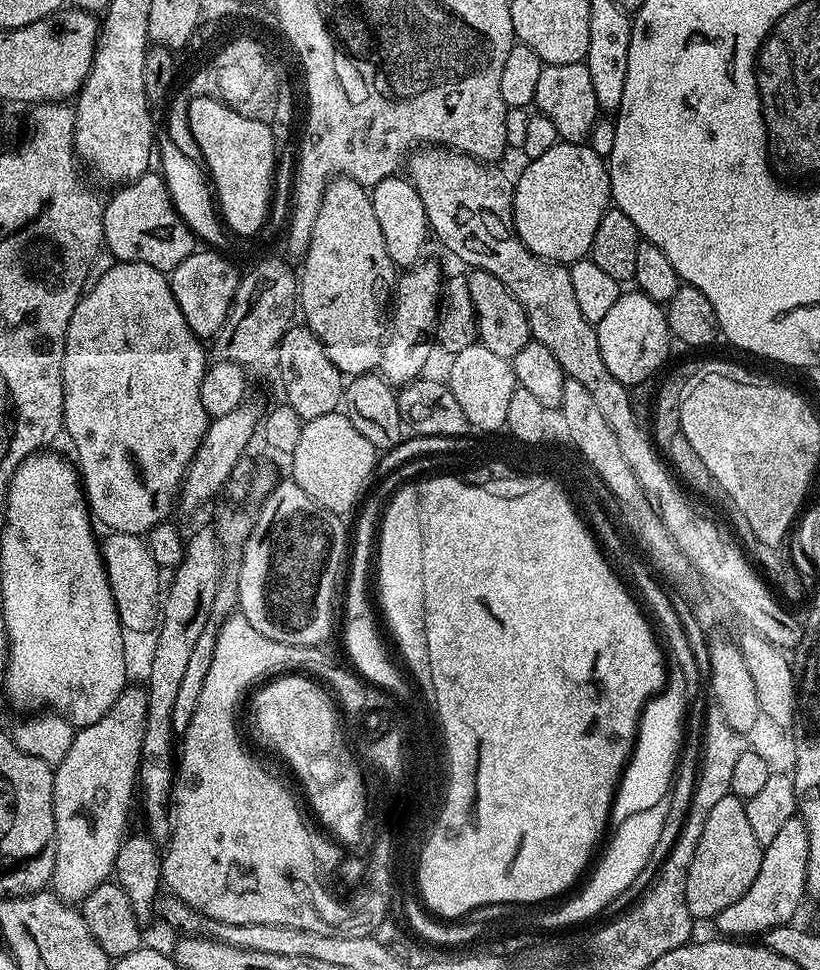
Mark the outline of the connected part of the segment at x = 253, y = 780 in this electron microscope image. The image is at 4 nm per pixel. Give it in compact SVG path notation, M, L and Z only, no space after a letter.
M239 614L229 616L223 624L219 625L216 633L216 645L214 646L214 658L210 661L210 671L206 673L206 682L202 685L202 694L198 697L198 710L194 710L194 718L190 718L190 726L182 733L184 749L181 752L179 749L178 752L178 779L174 784L172 835L166 844L168 852L166 848L160 862L160 875L163 887L171 895L182 901L183 904L191 906L201 916L208 917L209 921L217 920L223 924L253 924L254 922L262 922L263 924L273 924L274 926L298 926L302 930L314 930L318 934L326 934L327 936L346 936L349 935L350 929L348 909L336 896L328 900L332 892L329 891L326 884L316 884L316 876L312 876L312 852L308 852L308 836L304 836L304 828L300 828L300 820L296 820L296 813L302 810L301 805L284 789L284 784L278 777L271 776L244 749L244 744L240 741L239 734L236 733L236 707L240 704L240 695L248 691L248 693L251 693L261 682L279 676L280 673L276 671L276 668L282 674L291 673L292 670L288 667L288 664L300 664L300 660L311 658L312 648L309 652L304 652L305 649L306 646L274 642L274 638L266 638L266 634L254 630L254 626L250 626L250 622L246 622L246 618Z

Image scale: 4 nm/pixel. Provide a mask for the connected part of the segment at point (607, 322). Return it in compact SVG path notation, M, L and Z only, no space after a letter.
M639 290L621 291L618 302L610 306L606 318L595 325L598 338L598 350L602 350L602 362L618 378L618 382L641 384L643 380L652 380L655 372L664 364L668 356L668 317L665 309Z

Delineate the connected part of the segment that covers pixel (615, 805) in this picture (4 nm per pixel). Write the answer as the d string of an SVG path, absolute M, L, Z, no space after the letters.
M647 692L645 695L644 702L640 704L640 709L635 712L636 718L640 718L640 728L631 729L631 743L629 744L628 753L624 756L624 760L620 764L620 772L616 772L616 784L612 784L612 796L608 796L608 808L604 808L604 824L600 824L600 832L596 832L596 840L592 840L592 848L588 848L589 862L595 861L600 853L608 847L608 843L614 838L618 826L622 826L622 822L626 822L626 818L630 818L630 814L638 814L640 810L646 810L649 806L654 806L654 802L665 799L665 797L669 795L674 783L674 773L678 767L678 757L682 751L682 743L680 744L680 727L684 724L684 709L686 709L689 700L690 698L662 698L662 692Z

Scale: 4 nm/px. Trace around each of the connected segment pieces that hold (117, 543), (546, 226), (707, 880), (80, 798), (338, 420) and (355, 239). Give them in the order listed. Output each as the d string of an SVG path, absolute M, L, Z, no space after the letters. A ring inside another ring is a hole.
M112 532L102 540L104 573L108 576L120 625L129 633L151 633L162 615L162 584L160 569L150 554L147 543L139 536L125 532ZM152 628L152 629L151 629Z
M558 142L525 165L512 190L516 237L543 260L571 266L585 259L592 251L594 230L598 230L612 199L605 157L587 143Z
M731 794L721 798L706 817L702 838L698 838L698 847L694 849L694 862L690 862L690 874L686 874L686 906L693 921L711 921L726 906L734 906L754 886L763 861L764 849L754 838L744 801Z
M125 687L114 706L110 706L98 722L83 725L73 735L70 754L55 765L52 773L56 857L50 888L73 906L79 905L90 890L113 875L116 855L129 831L128 811L132 804L134 808L134 797L138 792L148 709L147 691L143 687L132 687Z
M337 410L322 414L322 418L304 421L302 438L298 438L298 446L290 453L290 476L302 490L306 490L306 494L310 494L310 498L314 498L314 502L318 502L318 506L345 514L361 503L364 487L376 468L376 456L375 446L354 430L354 422L350 422L343 411Z
M336 178L329 183L318 218L314 218L314 234L310 234L310 246L302 264L304 273L301 271L298 276L298 308L302 316L304 312L303 323L320 339L330 362L345 377L376 372L384 353L386 309L396 287L398 269L390 254L386 254L386 238L382 238L382 226L378 226L372 197L365 185L347 178Z

